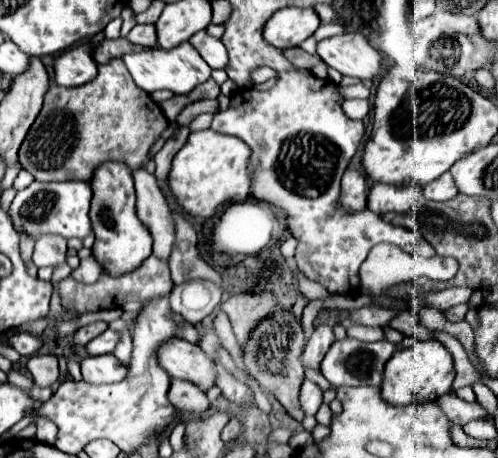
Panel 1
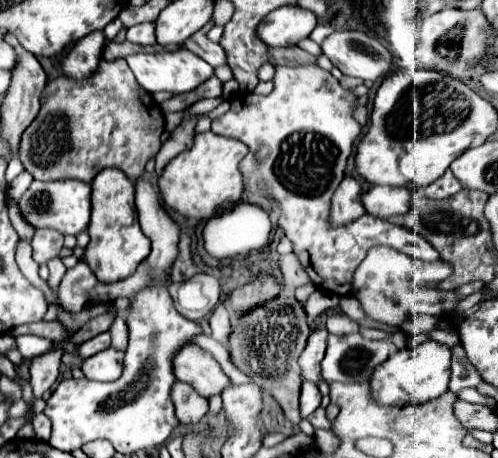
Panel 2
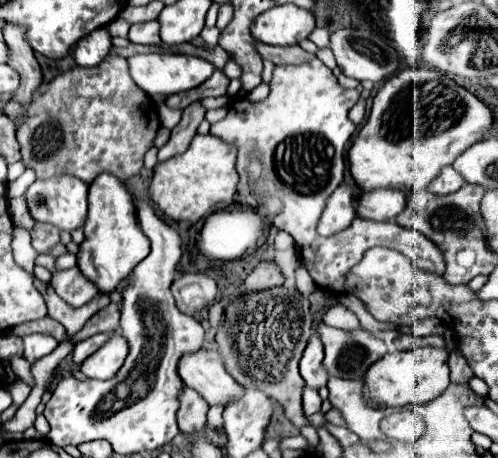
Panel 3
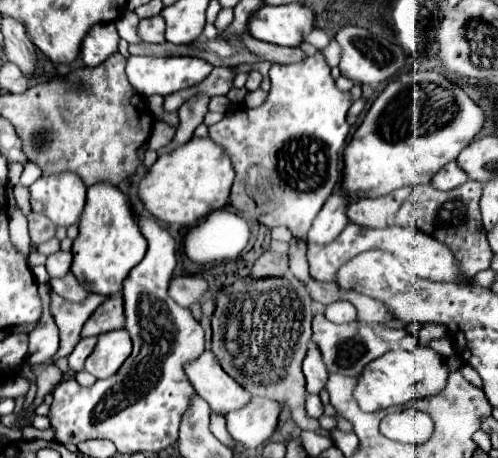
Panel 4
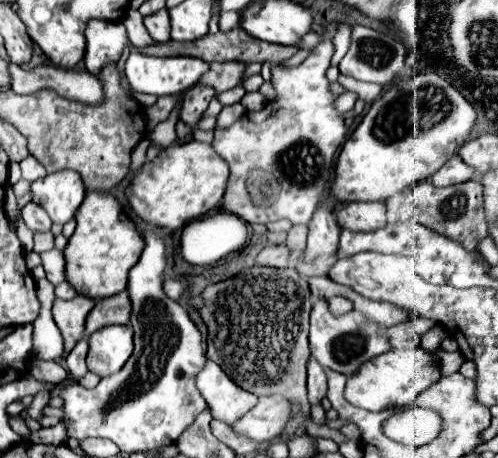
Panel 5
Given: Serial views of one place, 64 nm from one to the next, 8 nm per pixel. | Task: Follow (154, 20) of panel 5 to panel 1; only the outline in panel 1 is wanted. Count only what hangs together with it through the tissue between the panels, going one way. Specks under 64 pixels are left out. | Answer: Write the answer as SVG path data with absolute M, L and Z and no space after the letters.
M136 24L130 34L126 36L132 44L140 44L144 48L156 48L158 46L158 38L156 38L156 28L152 24Z

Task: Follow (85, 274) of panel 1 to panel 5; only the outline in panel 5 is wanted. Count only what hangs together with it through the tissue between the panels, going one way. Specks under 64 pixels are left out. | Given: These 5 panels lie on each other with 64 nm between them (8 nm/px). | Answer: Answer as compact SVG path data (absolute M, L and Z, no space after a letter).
M64 280L56 286L56 298L76 298L76 296L78 296L78 292L68 280Z

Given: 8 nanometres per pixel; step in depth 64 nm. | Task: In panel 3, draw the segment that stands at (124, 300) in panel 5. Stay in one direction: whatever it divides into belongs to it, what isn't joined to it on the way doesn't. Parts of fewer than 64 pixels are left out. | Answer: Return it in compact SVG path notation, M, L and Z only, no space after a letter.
M112 302L110 306L106 306L104 310L100 310L96 316L92 316L92 318L86 322L86 326L84 326L78 334L72 336L72 342L74 342L74 344L76 344L76 342L82 342L82 340L86 340L86 338L90 338L90 336L94 336L94 334L98 334L98 332L108 332L108 334L112 334L112 332L118 330L118 320L120 320L120 310L118 310L118 306Z

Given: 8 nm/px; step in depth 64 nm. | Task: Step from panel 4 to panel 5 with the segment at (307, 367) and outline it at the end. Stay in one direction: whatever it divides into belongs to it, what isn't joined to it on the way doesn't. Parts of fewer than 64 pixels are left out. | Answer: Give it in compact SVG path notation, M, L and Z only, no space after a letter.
M314 356L308 360L308 400L312 404L320 402L326 396L326 370L318 364Z

